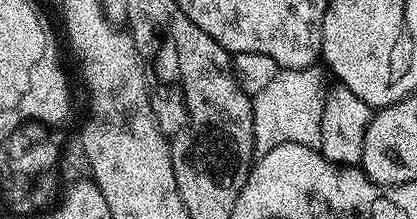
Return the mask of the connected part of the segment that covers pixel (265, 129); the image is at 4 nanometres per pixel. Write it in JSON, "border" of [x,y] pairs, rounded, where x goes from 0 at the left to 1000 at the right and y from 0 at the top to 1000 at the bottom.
{"border":[[[751,297],[734,315],[671,315],[645,384],[604,452],[609,534],[609,694],[616,712],[647,699],[667,662],[712,653],[765,676],[772,626],[772,498],[782,498],[782,443],[791,361],[779,311]]]}

